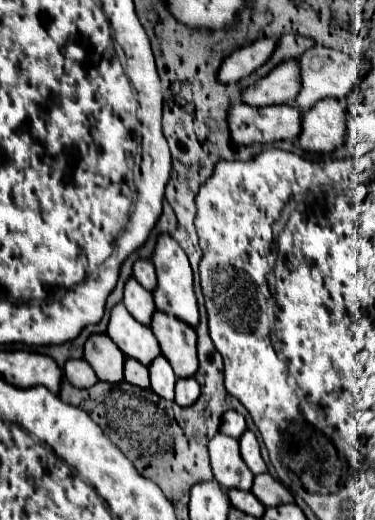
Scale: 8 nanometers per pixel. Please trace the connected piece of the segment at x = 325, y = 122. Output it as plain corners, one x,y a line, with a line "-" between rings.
336,98
322,99
304,113
298,145
306,151
328,153
346,141
348,105

